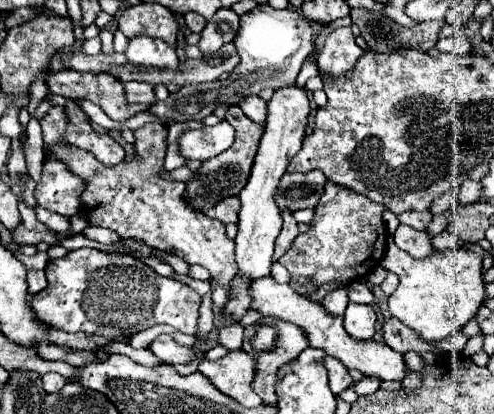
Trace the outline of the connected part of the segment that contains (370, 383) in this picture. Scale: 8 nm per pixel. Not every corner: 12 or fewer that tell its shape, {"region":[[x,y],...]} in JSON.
{"region":[[363,376],[353,384],[357,396],[379,390],[381,380]]}

